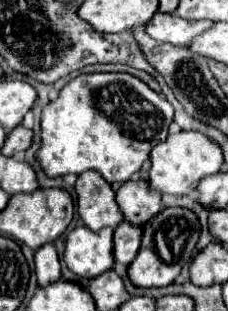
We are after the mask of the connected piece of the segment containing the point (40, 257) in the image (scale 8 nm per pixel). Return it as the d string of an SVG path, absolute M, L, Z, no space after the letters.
M45 244L35 252L35 272L39 286L53 284L61 278L61 262L53 244Z

